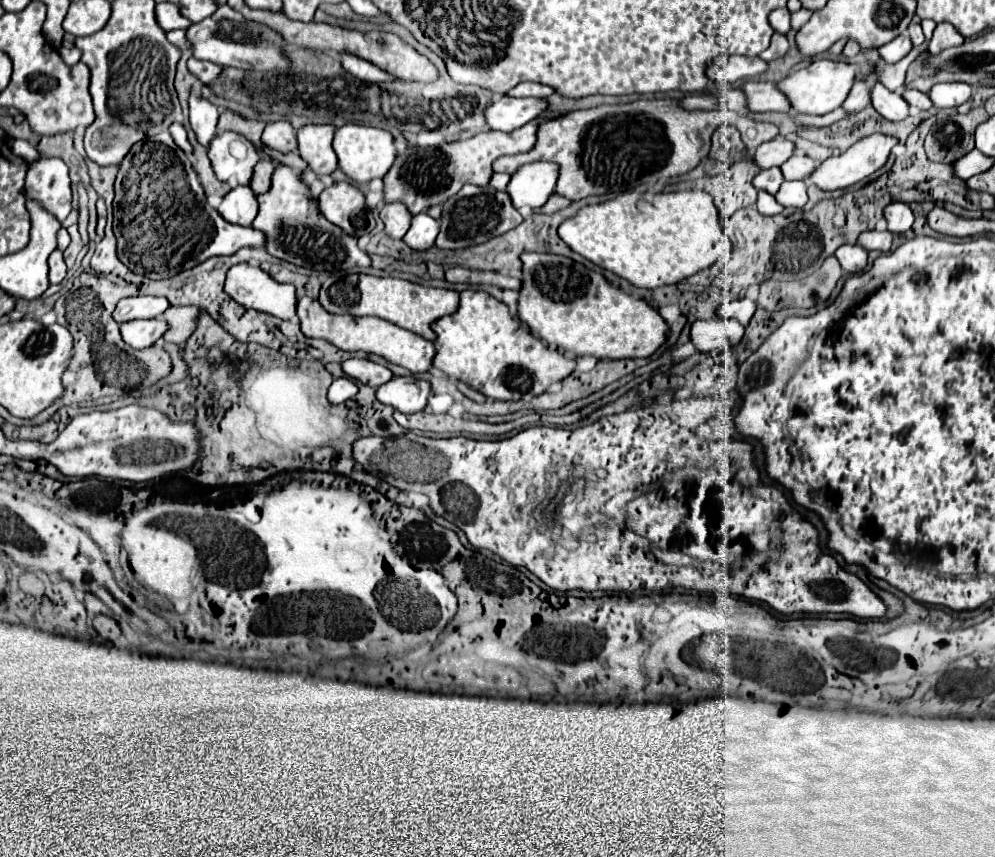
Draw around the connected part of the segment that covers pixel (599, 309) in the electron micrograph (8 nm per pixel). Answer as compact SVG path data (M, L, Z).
M520 254L522 288L518 296L517 319L536 338L556 344L576 356L594 358L648 358L660 348L668 324L642 298L624 294L596 270L566 256Z

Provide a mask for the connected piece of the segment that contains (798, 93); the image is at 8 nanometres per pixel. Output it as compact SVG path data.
M814 60L810 66L802 68L802 70L792 70L784 80L780 80L776 86L780 86L780 90L784 90L784 94L788 94L788 102L792 102L792 110L800 112L800 114L828 114L832 110L836 110L844 98L848 96L854 78L856 78L856 66L854 64L846 64L840 60Z

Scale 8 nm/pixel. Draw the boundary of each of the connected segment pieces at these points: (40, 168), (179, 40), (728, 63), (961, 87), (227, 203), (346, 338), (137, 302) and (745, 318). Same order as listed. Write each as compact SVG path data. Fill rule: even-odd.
M42 158L29 164L24 194L38 200L62 222L72 210L68 166L58 158Z
M172 30L172 32L166 32L166 36L168 36L168 40L170 40L172 44L180 46L182 50L192 48L192 44L190 44L188 38L186 38L186 30Z
M732 56L732 58L716 58L716 62L708 64L708 78L712 78L716 84L736 84L746 78L760 78L768 70L766 62L760 58L744 58L744 56Z
M950 82L950 84L934 84L928 96L936 108L954 108L968 102L972 94L970 94L968 84Z
M236 186L236 188L232 188L222 198L222 204L218 206L218 212L230 224L250 226L252 220L258 214L258 204L256 204L252 188L250 186Z
M308 296L298 298L296 312L300 318L302 332L308 338L322 338L322 340L334 344L336 348L348 350L348 352L356 352L356 350L372 352L410 372L428 372L428 368L432 366L432 356L436 354L436 348L432 342L428 342L422 336L416 336L414 332L408 332L404 328L396 328L394 324L380 320L376 316L360 316L360 318L350 316L350 314L336 316L336 314L326 312L318 300L312 300Z
M136 296L136 298L124 298L118 302L116 310L112 312L112 318L122 324L128 320L138 320L138 318L158 318L160 314L164 314L164 310L168 308L168 300L166 298L158 298L158 296Z
M740 298L740 300L730 300L726 304L722 304L718 308L718 316L728 320L738 320L742 326L746 326L750 322L750 318L754 316L756 310L756 302L752 298Z

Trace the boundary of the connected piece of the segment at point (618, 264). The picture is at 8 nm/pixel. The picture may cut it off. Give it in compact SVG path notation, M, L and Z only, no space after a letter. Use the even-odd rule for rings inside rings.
M682 190L682 192L668 192L668 194L650 194L650 192L648 192L648 194L636 194L636 192L626 192L626 194L620 194L618 198L614 198L614 200L608 200L608 202L602 202L602 204L582 206L582 208L580 208L580 210L578 210L578 212L572 216L572 218L568 218L568 220L564 220L564 222L560 224L560 228L558 228L558 236L560 236L560 238L562 238L562 240L564 240L564 242L566 242L566 244L568 244L568 246L574 250L574 252L582 254L584 258L588 258L588 260L590 260L590 262L594 262L596 266L600 266L600 268L604 268L604 270L610 270L610 272L618 274L620 278L626 278L628 282L632 282L632 284L634 284L634 286L638 286L638 288L660 288L660 286L666 286L666 284L678 284L678 282L682 282L682 280L686 280L688 276L692 276L692 274L696 274L696 272L700 272L700 270L706 270L706 268L710 268L710 266L712 266L712 264L718 260L718 256L720 256L720 254L718 254L718 250L733 250L733 244L730 242L729 238L730 236L728 236L728 232L726 232L726 226L728 226L726 222L730 219L734 212L732 212L732 214L726 218L726 221L724 218L722 218L722 214L720 214L720 208L722 208L722 204L724 204L724 200L722 200L722 198L724 198L724 193L712 193L712 190L704 190L704 192L698 192L698 190Z

